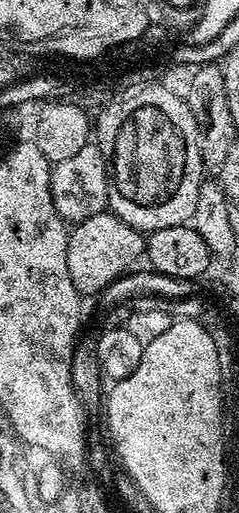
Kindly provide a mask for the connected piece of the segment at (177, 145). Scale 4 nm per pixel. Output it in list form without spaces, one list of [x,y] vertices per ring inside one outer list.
[[[174,123],[170,125],[170,133],[166,133],[166,159],[170,163],[170,173],[180,173],[180,181],[176,183],[176,187],[170,191],[170,195],[162,201],[150,201],[150,203],[138,203],[134,199],[130,199],[118,185],[118,177],[114,171],[106,171],[107,177],[110,179],[108,187],[109,212],[115,217],[119,217],[124,223],[128,223],[128,227],[138,230],[143,235],[149,235],[164,227],[176,227],[177,225],[185,225],[193,218],[196,211],[196,195],[200,191],[204,180],[204,166],[201,161],[200,150],[196,145],[196,141],[190,141],[188,137],[192,137],[192,133],[184,131],[184,127],[174,127]]]

